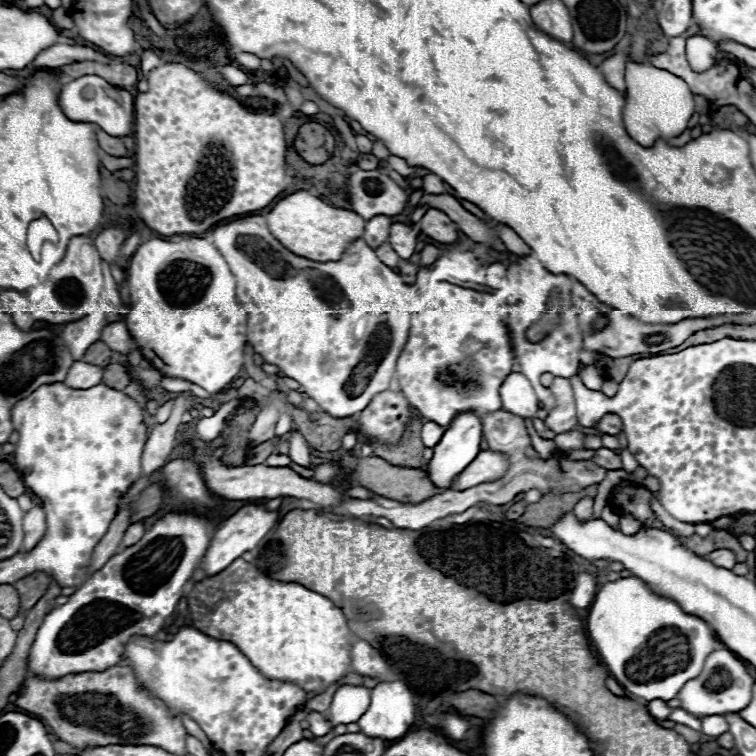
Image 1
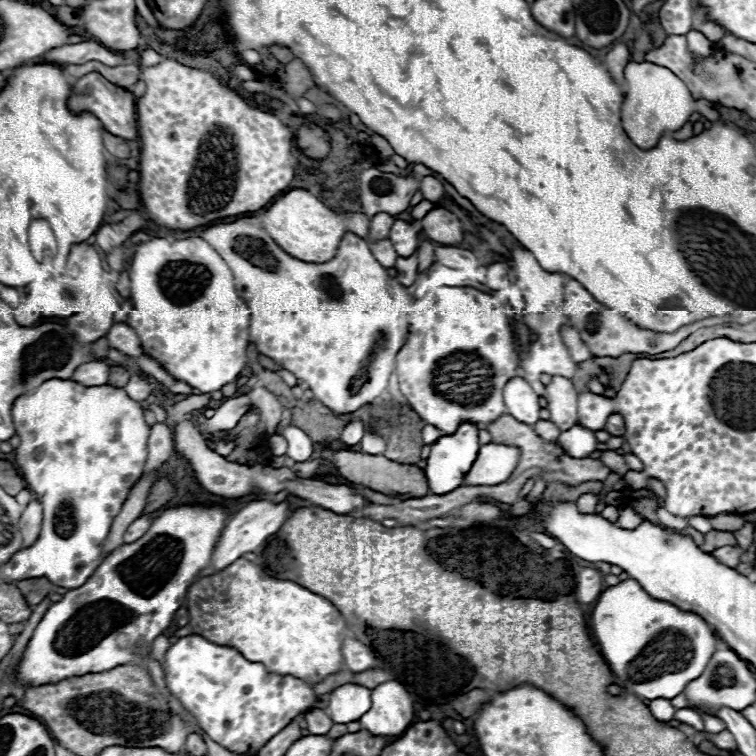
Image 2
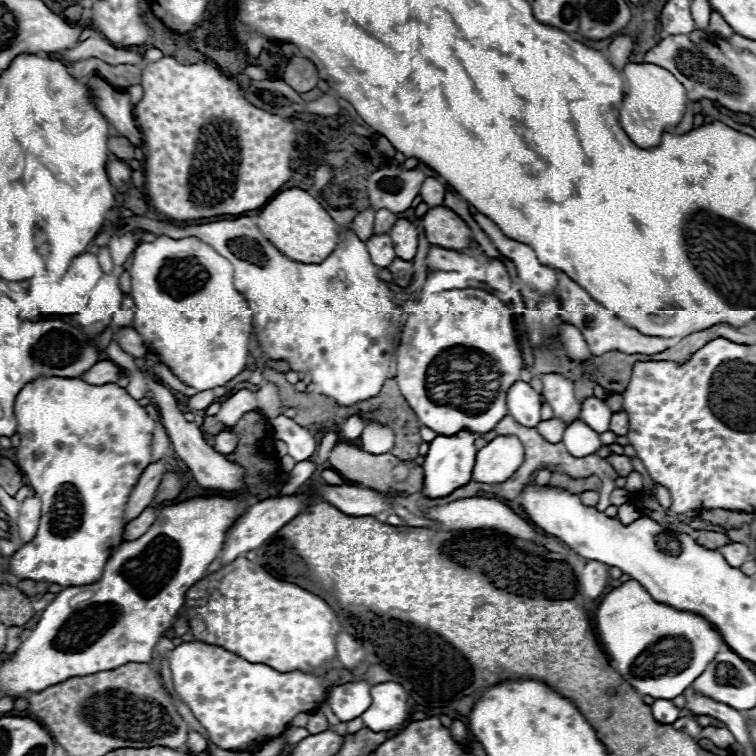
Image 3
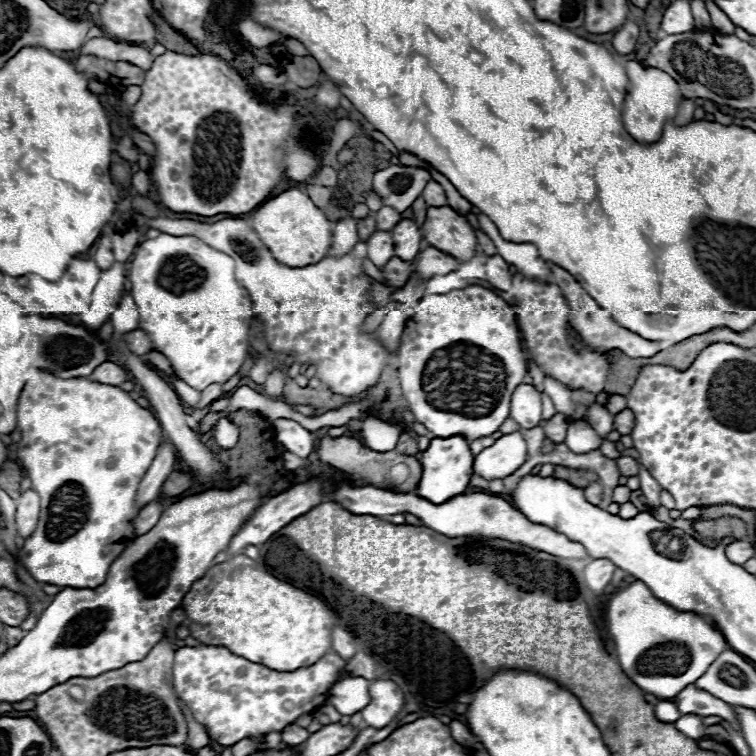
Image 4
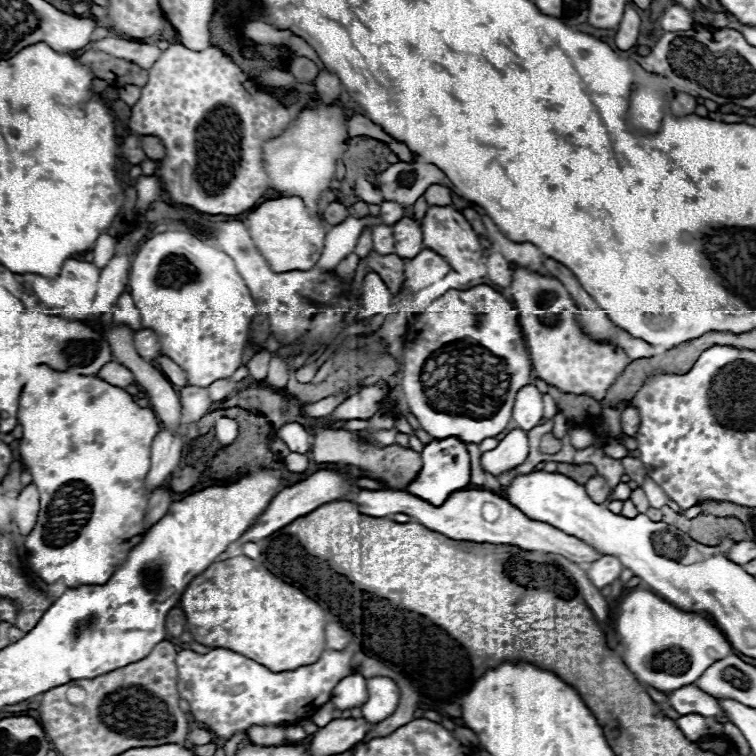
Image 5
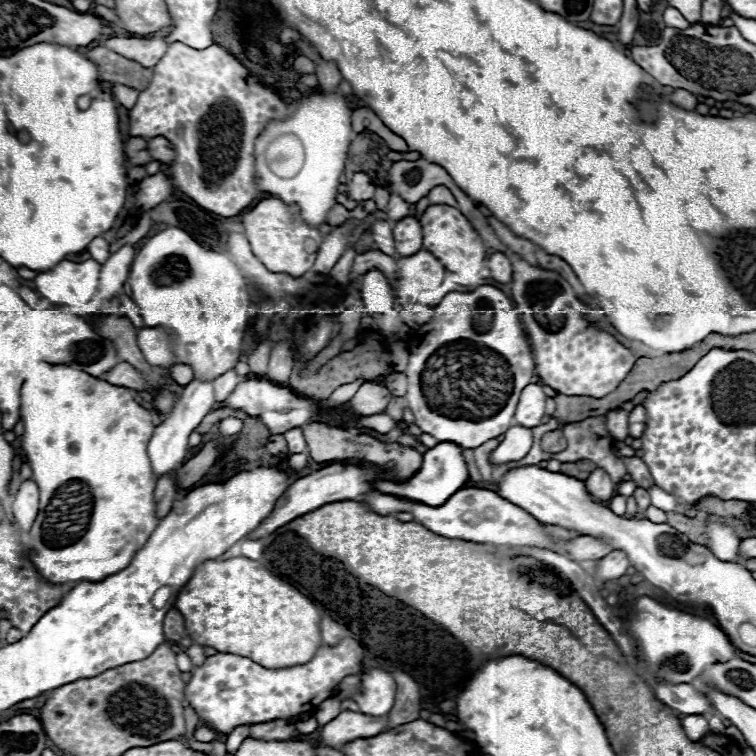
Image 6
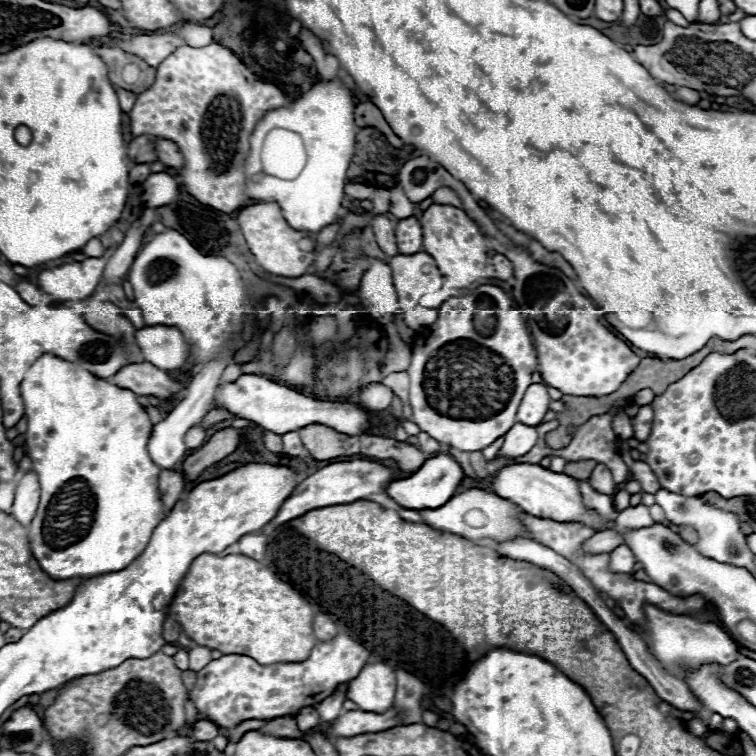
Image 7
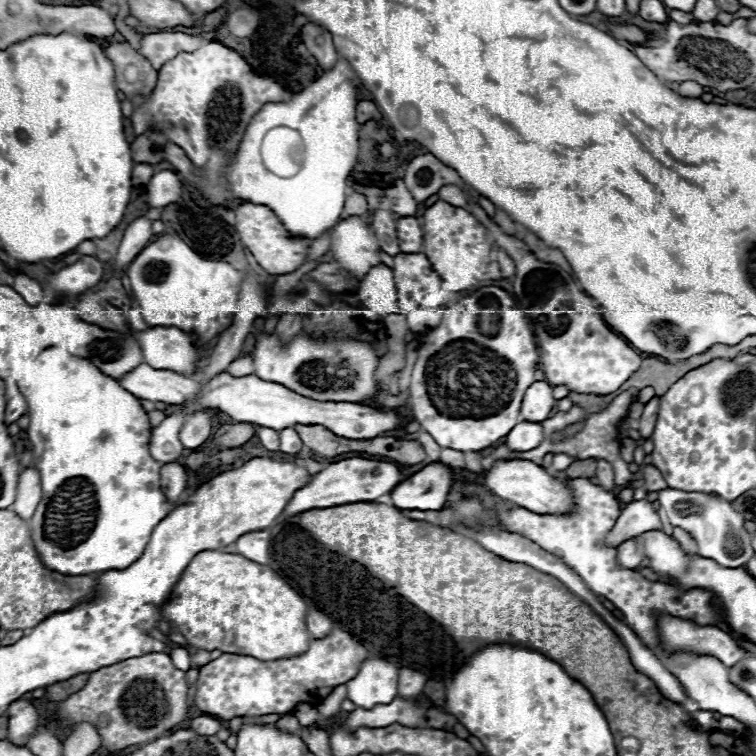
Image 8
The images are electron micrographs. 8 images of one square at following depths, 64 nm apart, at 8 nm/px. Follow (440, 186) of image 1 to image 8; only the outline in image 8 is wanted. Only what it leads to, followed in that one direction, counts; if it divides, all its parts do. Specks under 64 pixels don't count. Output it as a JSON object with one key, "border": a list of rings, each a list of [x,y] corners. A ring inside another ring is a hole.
{"border":[[[442,186],[440,192],[438,192],[438,198],[442,202],[448,202],[448,204],[458,206],[458,208],[466,206],[466,198],[464,198],[464,194],[462,194],[462,190],[458,186]]]}

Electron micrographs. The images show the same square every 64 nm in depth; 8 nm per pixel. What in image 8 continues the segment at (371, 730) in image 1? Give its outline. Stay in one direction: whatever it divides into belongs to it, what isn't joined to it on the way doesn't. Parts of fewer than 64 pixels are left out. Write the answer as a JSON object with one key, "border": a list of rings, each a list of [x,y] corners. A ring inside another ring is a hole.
{"border":[[[364,660],[356,678],[346,682],[348,698],[364,708],[372,710],[380,704],[390,704],[396,698],[398,686],[398,668],[386,660]]]}

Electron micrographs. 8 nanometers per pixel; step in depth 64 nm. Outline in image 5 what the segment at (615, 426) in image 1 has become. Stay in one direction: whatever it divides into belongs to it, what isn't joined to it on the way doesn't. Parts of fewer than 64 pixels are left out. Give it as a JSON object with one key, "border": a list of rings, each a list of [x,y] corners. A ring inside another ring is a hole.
{"border":[[[630,406],[624,408],[620,422],[622,422],[622,432],[624,432],[626,436],[634,436],[634,434],[638,432],[638,426],[640,426],[638,410],[636,410],[636,408],[630,408]]]}

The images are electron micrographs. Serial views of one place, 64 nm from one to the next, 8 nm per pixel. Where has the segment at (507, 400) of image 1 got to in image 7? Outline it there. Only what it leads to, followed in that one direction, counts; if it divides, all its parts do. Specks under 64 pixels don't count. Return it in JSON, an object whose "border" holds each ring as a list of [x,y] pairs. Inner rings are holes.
{"border":[[[544,384],[528,386],[528,390],[520,402],[516,422],[526,424],[526,426],[538,426],[542,422],[544,414],[548,412],[548,404],[550,404],[548,386],[544,386]]]}

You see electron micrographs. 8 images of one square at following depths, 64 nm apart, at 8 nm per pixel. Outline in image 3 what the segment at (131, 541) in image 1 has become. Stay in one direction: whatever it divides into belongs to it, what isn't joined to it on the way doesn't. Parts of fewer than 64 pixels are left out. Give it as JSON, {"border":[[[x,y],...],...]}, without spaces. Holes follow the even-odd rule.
{"border":[[[146,508],[138,518],[126,524],[124,528],[124,540],[136,540],[140,538],[156,520],[156,508]]]}

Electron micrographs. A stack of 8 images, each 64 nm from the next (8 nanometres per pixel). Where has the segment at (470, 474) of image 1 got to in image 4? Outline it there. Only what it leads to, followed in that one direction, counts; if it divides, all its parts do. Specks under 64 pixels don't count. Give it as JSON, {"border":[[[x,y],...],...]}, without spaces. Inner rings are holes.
{"border":[[[520,432],[500,436],[492,446],[484,448],[474,460],[474,474],[484,480],[502,480],[514,474],[526,460],[526,442]]]}

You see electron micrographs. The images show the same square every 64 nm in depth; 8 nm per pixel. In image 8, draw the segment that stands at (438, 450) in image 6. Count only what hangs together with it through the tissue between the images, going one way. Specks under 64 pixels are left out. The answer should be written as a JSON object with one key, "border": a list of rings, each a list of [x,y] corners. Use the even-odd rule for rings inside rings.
{"border":[[[430,462],[420,472],[400,482],[400,486],[396,486],[396,490],[392,490],[390,496],[394,506],[400,510],[440,510],[448,502],[446,496],[450,494],[452,484],[454,484],[454,468],[444,462]]]}

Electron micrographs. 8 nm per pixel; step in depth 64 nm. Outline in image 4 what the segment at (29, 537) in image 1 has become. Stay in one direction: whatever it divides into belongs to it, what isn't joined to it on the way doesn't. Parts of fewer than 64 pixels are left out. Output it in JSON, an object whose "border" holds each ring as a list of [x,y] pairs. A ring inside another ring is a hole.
{"border":[[[34,490],[24,492],[18,500],[18,510],[16,510],[18,534],[22,538],[32,536],[32,532],[36,530],[36,524],[38,524],[38,514],[40,514],[40,496]]]}

